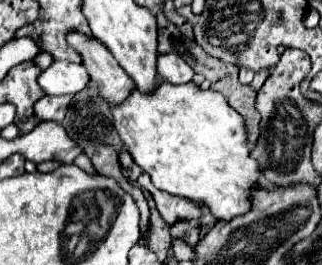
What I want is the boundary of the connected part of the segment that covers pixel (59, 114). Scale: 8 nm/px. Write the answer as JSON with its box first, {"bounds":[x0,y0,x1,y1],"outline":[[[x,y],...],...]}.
{"bounds":[34,94,70,122],"outline":[[[70,94],[66,96],[44,96],[34,104],[34,116],[40,122],[62,122],[70,104]]]}

